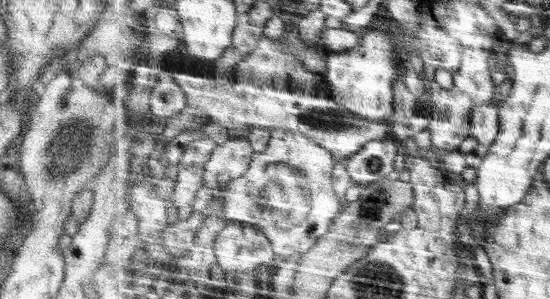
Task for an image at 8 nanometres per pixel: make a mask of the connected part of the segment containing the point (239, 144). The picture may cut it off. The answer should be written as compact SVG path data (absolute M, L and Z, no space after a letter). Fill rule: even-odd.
M236 137L219 146L205 166L205 184L227 188L233 180L244 176L253 156L258 154L251 144L248 137Z

